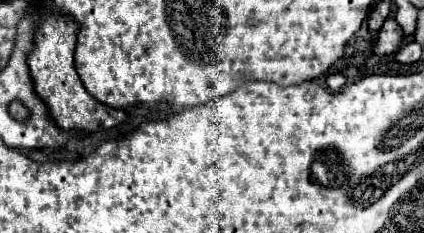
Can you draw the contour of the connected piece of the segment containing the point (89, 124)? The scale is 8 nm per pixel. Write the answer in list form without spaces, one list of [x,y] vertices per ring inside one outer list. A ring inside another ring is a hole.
[[[49,17],[47,21],[41,23],[41,27],[37,31],[35,49],[29,55],[29,69],[31,69],[35,91],[45,101],[45,105],[51,109],[51,115],[61,129],[65,129],[65,131],[111,129],[123,121],[123,111],[97,103],[85,91],[85,87],[75,71],[75,65],[73,65],[75,33],[77,33],[77,25],[73,21],[69,21],[67,17]]]

